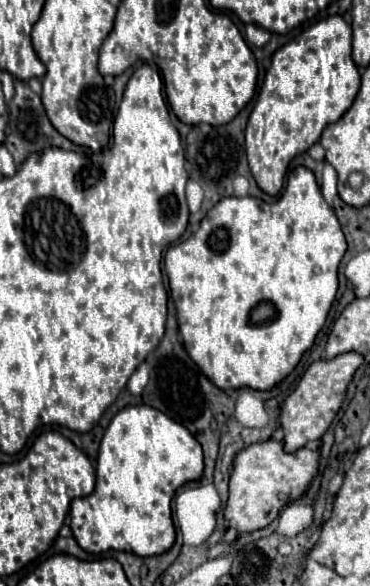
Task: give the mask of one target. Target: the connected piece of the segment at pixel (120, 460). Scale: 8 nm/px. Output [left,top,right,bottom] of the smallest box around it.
[70,405,202,557]

